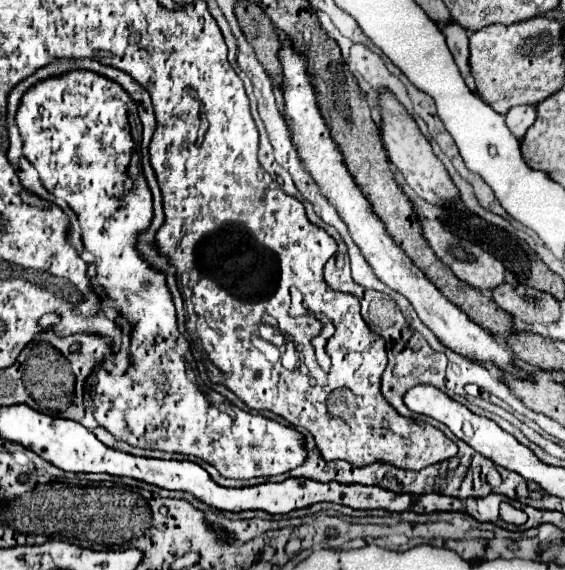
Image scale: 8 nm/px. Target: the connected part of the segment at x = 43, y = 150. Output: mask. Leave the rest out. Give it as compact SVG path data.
M76 70L36 84L36 88L24 96L16 118L24 144L24 156L38 170L42 184L54 196L64 198L76 212L82 226L84 246L96 256L96 280L104 286L110 300L118 304L124 320L134 326L130 344L134 364L124 376L114 376L106 370L98 372L98 398L94 398L94 418L110 434L122 438L132 446L202 458L204 462L212 464L224 478L268 478L284 474L300 466L306 458L302 436L294 428L236 408L224 396L200 382L196 368L190 370L192 352L176 328L176 310L164 274L152 270L134 250L134 236L140 230L146 230L152 220L152 194L142 174L136 178L128 176L130 156L136 146L130 132L132 112L132 100L122 86L94 72Z

